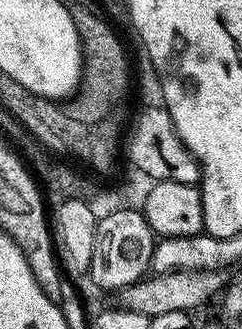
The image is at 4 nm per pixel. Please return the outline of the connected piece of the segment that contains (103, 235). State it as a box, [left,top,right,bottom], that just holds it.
[90,209,157,293]

